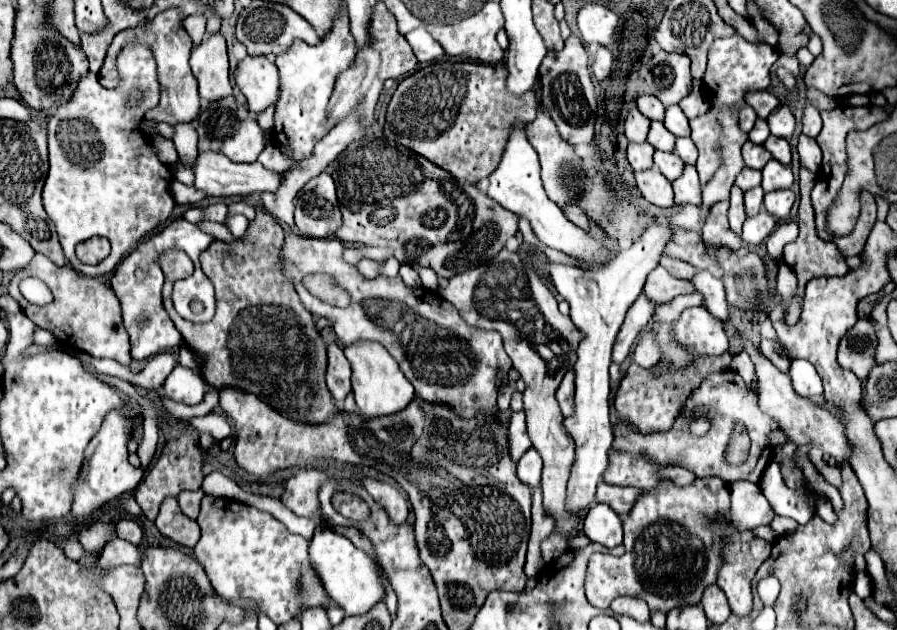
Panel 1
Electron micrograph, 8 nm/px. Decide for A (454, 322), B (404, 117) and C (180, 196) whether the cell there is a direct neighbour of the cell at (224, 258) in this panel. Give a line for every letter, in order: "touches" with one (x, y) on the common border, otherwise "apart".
A: touches (291, 280)
B: apart
C: apart

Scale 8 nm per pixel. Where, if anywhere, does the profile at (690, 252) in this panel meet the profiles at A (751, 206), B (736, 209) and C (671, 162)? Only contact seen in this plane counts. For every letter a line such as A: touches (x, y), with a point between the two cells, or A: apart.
A: apart
B: apart
C: apart

